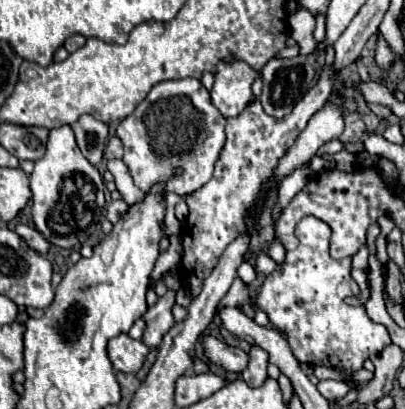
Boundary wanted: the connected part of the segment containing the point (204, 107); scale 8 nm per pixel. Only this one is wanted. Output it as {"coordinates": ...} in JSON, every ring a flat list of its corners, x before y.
{"coordinates":[[187,77,187,79,157,83,149,91,149,95,137,105,137,109,119,123,115,133,125,145,123,163,129,167,133,181,141,191,149,193,153,185,163,185,165,195,177,193,181,197,187,197,195,189,203,187,213,175,215,163,225,145,225,117,211,103,211,95,201,85,201,81]]}

